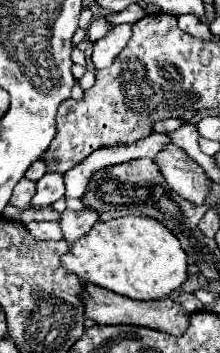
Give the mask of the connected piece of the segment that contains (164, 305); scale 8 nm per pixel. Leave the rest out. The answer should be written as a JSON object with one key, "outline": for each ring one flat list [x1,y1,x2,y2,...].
{"outline":[[83,284,81,300,85,306,85,318,91,318,97,324,135,324,135,326,149,326,153,330,169,332,173,336,181,336,187,330,189,324,189,312,183,310,181,304,177,304,171,298,163,300,151,300,151,302,137,302,125,296,119,296,115,292,107,292,105,288,93,286,93,284]]}

